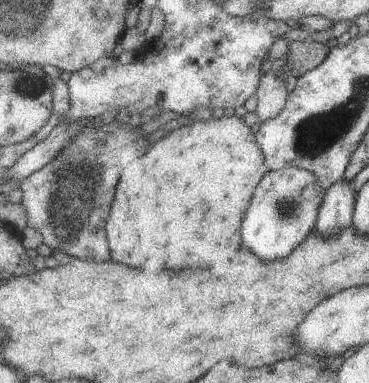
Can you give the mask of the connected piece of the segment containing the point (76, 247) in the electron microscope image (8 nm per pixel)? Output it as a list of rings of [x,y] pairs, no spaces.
[[[117,118],[108,124],[93,119],[49,164],[21,182],[20,204],[25,207],[27,224],[41,234],[43,244],[75,259],[112,261],[106,223],[122,171],[153,146],[143,129],[119,122]]]

